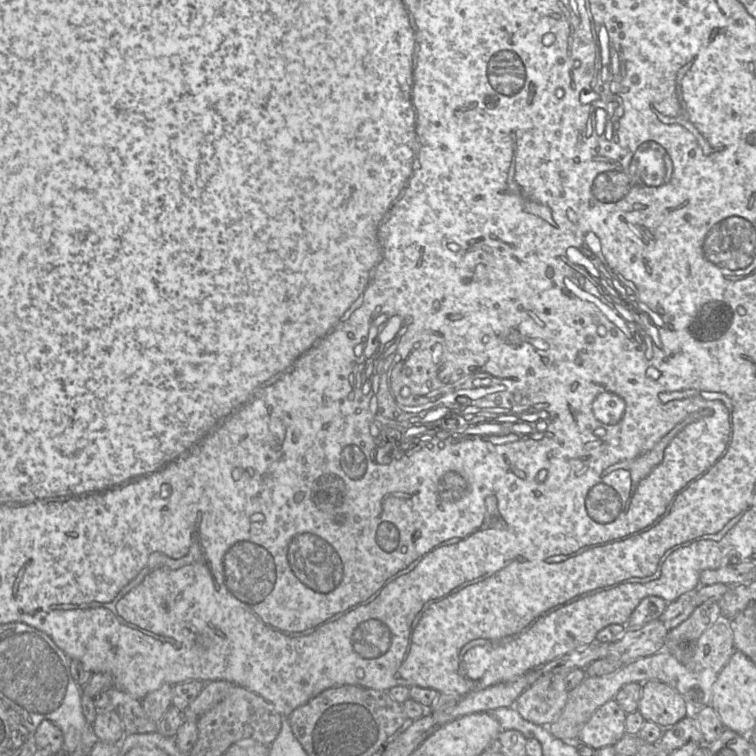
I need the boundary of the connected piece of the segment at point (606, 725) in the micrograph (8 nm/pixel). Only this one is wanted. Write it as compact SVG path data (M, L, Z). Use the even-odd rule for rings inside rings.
M614 699L599 707L582 728L579 741L593 749L614 746L626 734L627 713Z

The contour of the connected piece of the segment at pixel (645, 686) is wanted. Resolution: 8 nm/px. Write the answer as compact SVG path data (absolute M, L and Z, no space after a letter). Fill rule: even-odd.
M658 680L646 681L642 684L638 711L646 721L652 721L663 729L675 725L688 714L685 698L675 688Z

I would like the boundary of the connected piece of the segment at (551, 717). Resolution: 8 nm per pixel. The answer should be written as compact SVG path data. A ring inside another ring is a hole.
M548 673L541 676L518 697L515 709L534 724L550 725L560 716L568 700L566 675Z

